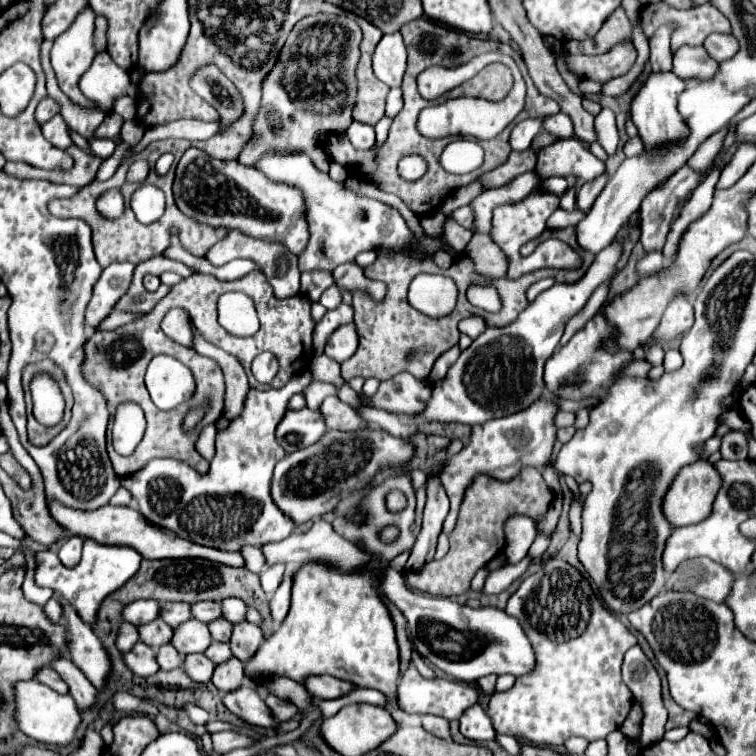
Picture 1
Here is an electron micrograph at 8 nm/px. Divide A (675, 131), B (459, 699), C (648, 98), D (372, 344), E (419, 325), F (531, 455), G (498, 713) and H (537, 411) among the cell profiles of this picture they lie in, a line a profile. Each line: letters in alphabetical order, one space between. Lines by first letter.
A C
B
D E
F H
G

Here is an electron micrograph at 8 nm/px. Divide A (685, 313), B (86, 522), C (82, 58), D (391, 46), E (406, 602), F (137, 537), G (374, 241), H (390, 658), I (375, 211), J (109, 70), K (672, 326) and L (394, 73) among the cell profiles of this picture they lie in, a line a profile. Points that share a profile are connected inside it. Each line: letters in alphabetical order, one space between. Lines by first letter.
A K
B F
C
D L
E
G I
H
J

